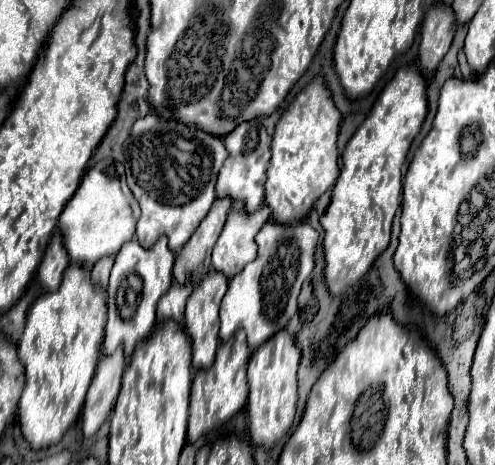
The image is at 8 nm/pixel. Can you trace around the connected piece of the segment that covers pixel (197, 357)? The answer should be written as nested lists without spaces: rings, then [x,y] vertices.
[[[210,271],[204,281],[194,285],[188,305],[186,305],[186,317],[184,317],[184,331],[192,339],[192,367],[194,369],[206,369],[214,361],[214,353],[218,347],[218,327],[220,327],[220,303],[228,289],[228,279],[220,271]]]

